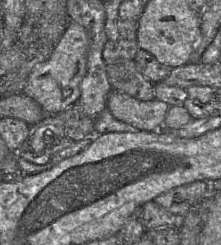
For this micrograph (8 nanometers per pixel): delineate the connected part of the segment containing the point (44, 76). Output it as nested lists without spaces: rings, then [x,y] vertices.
[[[70,22],[50,57],[36,65],[26,77],[21,93],[31,97],[47,116],[62,113],[76,104],[81,96],[81,83],[87,72],[90,38],[87,30]]]

